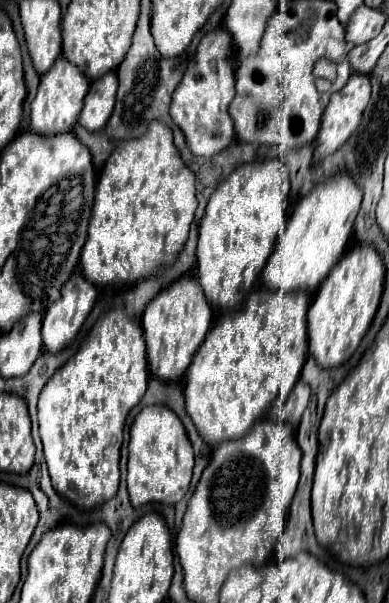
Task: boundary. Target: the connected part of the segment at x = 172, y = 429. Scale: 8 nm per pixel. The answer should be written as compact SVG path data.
M160 404L142 408L130 428L128 446L128 492L132 506L140 508L148 502L180 502L190 488L192 468L194 450L178 416L170 408Z

